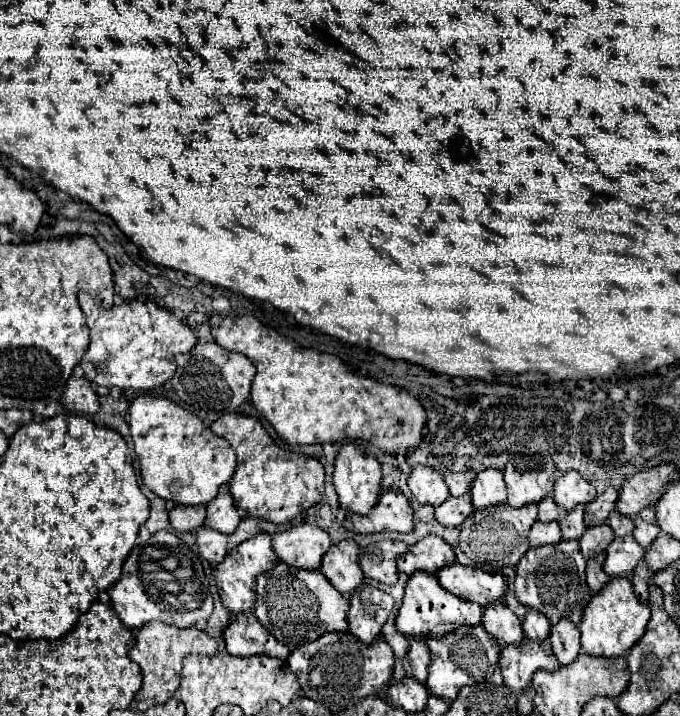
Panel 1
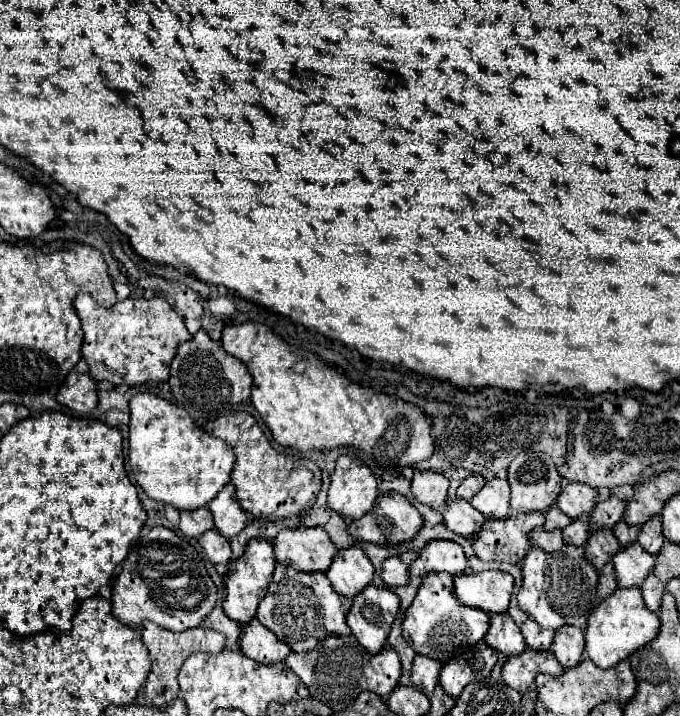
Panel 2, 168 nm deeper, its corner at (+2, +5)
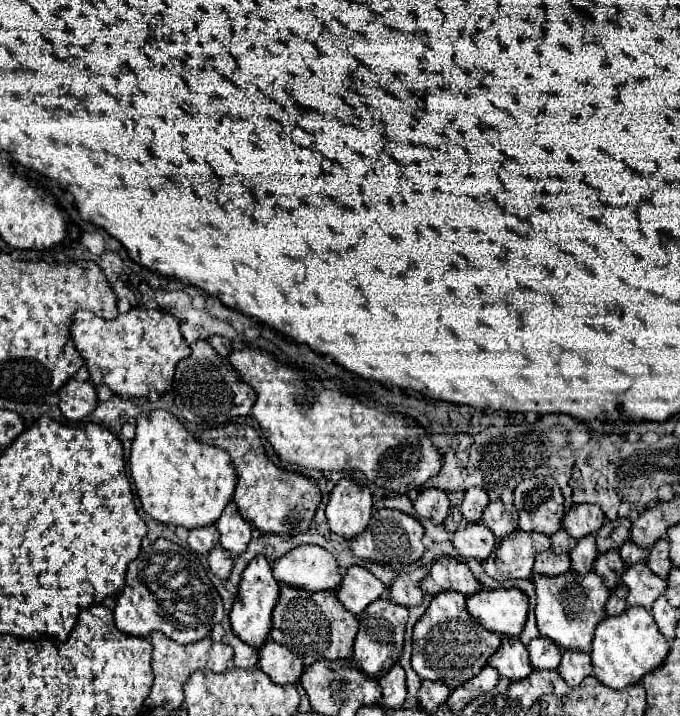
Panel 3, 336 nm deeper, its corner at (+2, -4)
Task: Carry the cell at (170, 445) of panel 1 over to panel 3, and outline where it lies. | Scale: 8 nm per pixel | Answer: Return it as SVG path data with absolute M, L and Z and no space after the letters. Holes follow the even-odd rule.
M166 410L138 416L130 474L146 514L166 526L184 526L188 530L214 524L232 500L236 486L236 470L228 452L198 442Z

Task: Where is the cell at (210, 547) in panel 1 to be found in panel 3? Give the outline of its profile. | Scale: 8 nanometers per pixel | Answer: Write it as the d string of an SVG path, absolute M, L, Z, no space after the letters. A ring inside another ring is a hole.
M216 546L208 554L208 562L210 562L210 568L212 568L214 576L218 576L222 580L228 580L228 574L232 572L232 566L234 566L234 556L228 554L228 550L224 550L222 546Z

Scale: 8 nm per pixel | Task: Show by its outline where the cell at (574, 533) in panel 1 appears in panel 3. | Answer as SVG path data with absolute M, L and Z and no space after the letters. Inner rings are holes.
M590 534L590 536L584 536L582 540L578 540L578 544L570 552L570 558L572 558L572 570L574 572L578 572L578 574L592 572L592 564L598 558L594 536Z

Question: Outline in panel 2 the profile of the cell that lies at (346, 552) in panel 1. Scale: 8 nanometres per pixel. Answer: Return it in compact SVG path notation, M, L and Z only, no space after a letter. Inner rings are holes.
M352 545L348 549L340 549L334 557L326 577L330 579L332 587L344 595L354 597L360 593L366 585L372 583L374 577L374 565L366 557L360 545Z

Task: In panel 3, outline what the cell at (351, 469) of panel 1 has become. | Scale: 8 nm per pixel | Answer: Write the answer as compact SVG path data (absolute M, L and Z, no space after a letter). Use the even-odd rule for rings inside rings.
M342 478L328 500L326 518L330 530L346 540L364 532L372 514L372 494L366 486L358 486Z

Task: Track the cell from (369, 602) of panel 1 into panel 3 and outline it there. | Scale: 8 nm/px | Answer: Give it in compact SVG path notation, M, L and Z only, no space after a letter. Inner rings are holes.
M376 600L372 602L360 616L360 630L354 640L354 662L356 668L360 668L364 674L378 678L380 674L386 674L400 658L404 648L404 626L408 620L408 610L404 606L398 606L390 600Z

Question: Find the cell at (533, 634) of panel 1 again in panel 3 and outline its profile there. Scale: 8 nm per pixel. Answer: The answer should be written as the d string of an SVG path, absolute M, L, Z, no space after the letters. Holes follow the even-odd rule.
M534 638L528 646L532 666L538 670L558 670L562 650L554 642L548 642L548 638Z

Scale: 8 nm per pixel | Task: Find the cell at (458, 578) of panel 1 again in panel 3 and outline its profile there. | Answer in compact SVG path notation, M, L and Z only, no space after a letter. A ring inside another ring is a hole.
M480 590L466 598L468 612L490 632L518 638L528 618L528 596L518 590Z

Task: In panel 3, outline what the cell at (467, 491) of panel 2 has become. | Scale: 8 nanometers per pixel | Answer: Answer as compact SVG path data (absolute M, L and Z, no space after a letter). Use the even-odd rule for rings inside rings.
M468 488L464 492L464 502L460 506L460 512L464 514L464 518L468 522L480 522L484 506L488 506L488 502L490 502L490 498L488 498L486 490L482 490L482 488Z

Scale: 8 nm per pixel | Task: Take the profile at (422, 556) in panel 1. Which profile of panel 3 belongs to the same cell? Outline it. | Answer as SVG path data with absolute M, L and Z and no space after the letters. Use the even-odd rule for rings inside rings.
M442 556L438 558L432 566L430 566L430 572L428 576L422 580L420 588L426 592L426 594L440 594L440 592L446 592L446 590L454 590L454 592L460 592L460 594L476 594L482 590L480 582L474 578L474 574L470 572L470 568L456 560L454 556Z

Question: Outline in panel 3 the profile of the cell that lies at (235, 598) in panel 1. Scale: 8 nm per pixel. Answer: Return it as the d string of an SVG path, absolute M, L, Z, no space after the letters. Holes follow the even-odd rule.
M258 556L244 570L240 586L238 586L238 596L236 596L232 612L230 612L230 624L232 624L234 634L242 642L246 642L254 648L262 646L268 640L268 634L272 630L272 610L274 610L276 602L278 602L278 582L272 576L272 568L270 568L268 560Z

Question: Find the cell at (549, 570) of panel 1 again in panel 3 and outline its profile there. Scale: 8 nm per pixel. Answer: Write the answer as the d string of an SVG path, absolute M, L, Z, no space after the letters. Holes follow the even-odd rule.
M568 572L556 578L534 574L532 582L536 586L536 620L540 636L556 642L564 650L590 652L594 628L606 618L604 604L610 594L610 590L602 584L602 578L598 578L594 572L586 576Z

